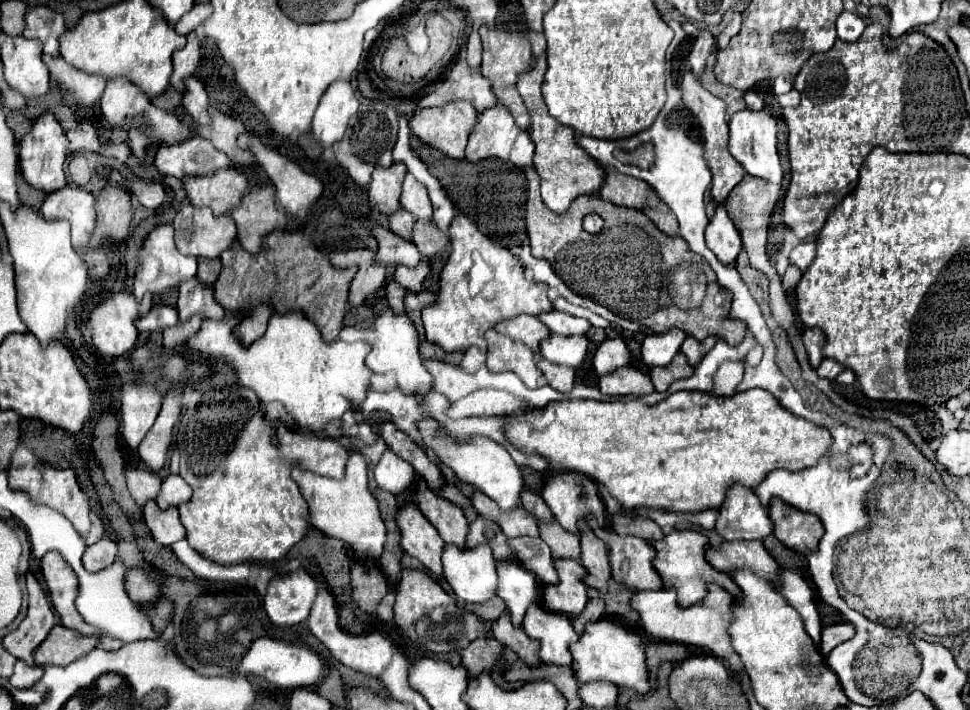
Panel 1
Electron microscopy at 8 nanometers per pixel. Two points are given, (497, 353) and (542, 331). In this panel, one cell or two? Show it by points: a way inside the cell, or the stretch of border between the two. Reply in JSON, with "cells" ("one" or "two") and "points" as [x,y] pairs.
{"cells":"two","points":[[495,329],[496,332],[522,343],[523,347],[528,347],[535,354],[536,358]]}

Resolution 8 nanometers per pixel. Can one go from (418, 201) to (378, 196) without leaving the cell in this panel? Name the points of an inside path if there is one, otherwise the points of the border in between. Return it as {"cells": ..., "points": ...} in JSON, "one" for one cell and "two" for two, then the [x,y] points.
{"cells":"two","points":[[401,207],[402,186],[405,177],[407,176],[407,173]]}

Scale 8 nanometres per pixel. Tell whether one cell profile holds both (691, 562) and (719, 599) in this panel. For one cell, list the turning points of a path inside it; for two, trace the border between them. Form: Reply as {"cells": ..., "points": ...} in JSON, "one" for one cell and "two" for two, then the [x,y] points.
{"cells":"two","points":[[690,606],[701,604],[706,599],[706,596],[709,595],[709,587],[711,586],[720,587],[728,592]]}

